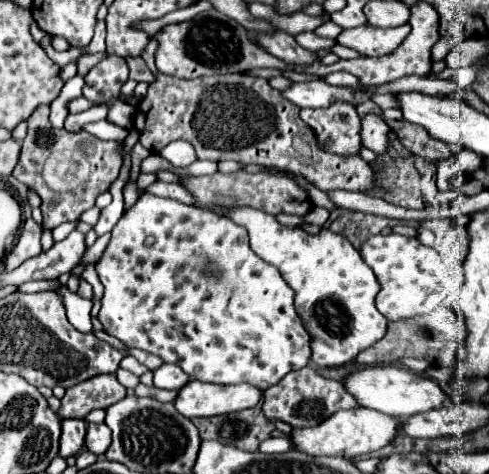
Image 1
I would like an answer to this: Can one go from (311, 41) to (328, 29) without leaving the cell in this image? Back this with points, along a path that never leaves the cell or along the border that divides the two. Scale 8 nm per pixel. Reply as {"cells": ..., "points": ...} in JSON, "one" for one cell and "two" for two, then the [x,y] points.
{"cells":"two","points":[[314,32],[316,33],[316,35],[319,35],[320,37],[336,40]]}

